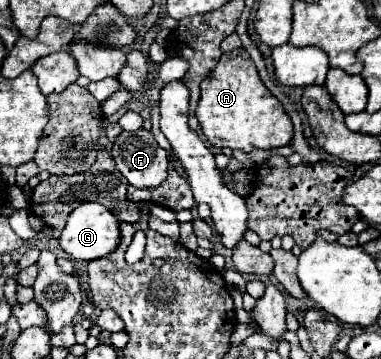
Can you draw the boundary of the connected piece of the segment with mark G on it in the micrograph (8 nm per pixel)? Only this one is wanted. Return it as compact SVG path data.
M86 202L68 216L68 224L60 236L60 248L80 262L92 262L96 258L104 258L106 254L112 254L118 248L118 238L120 238L118 224L120 220L110 210L106 210L98 202Z

